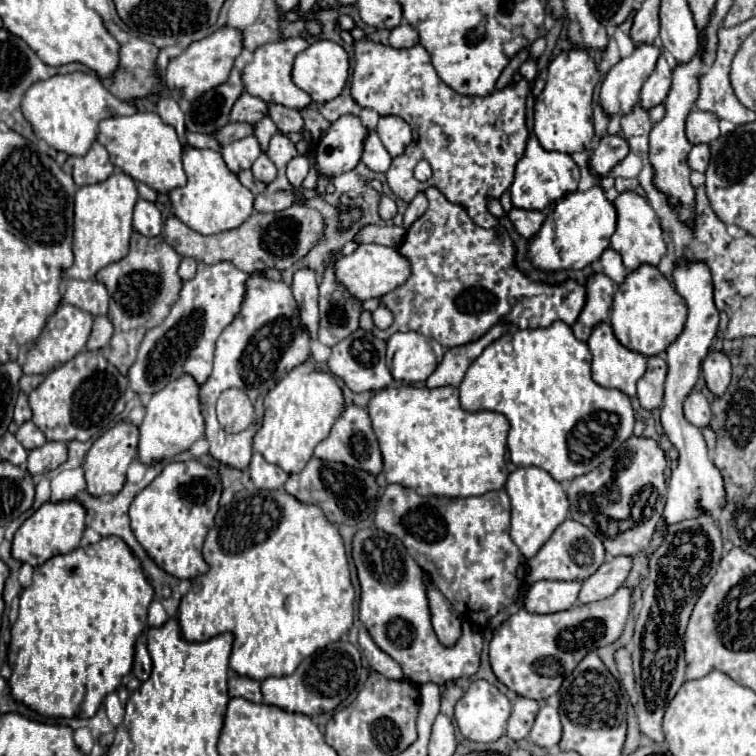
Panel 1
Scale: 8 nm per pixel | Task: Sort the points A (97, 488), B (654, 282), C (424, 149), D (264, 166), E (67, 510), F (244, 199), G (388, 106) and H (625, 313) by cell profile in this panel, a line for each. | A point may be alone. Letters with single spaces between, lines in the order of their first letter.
A
B H
C G
D
E
F

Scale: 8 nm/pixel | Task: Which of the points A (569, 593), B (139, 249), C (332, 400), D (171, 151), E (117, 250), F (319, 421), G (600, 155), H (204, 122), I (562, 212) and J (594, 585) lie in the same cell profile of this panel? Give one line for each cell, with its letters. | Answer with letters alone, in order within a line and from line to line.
A
B
C F
D
E
G
H
I
J

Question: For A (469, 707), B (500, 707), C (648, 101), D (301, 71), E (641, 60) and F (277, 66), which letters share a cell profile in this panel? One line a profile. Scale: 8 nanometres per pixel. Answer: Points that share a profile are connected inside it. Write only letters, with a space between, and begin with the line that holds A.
A B
C
D
E
F

